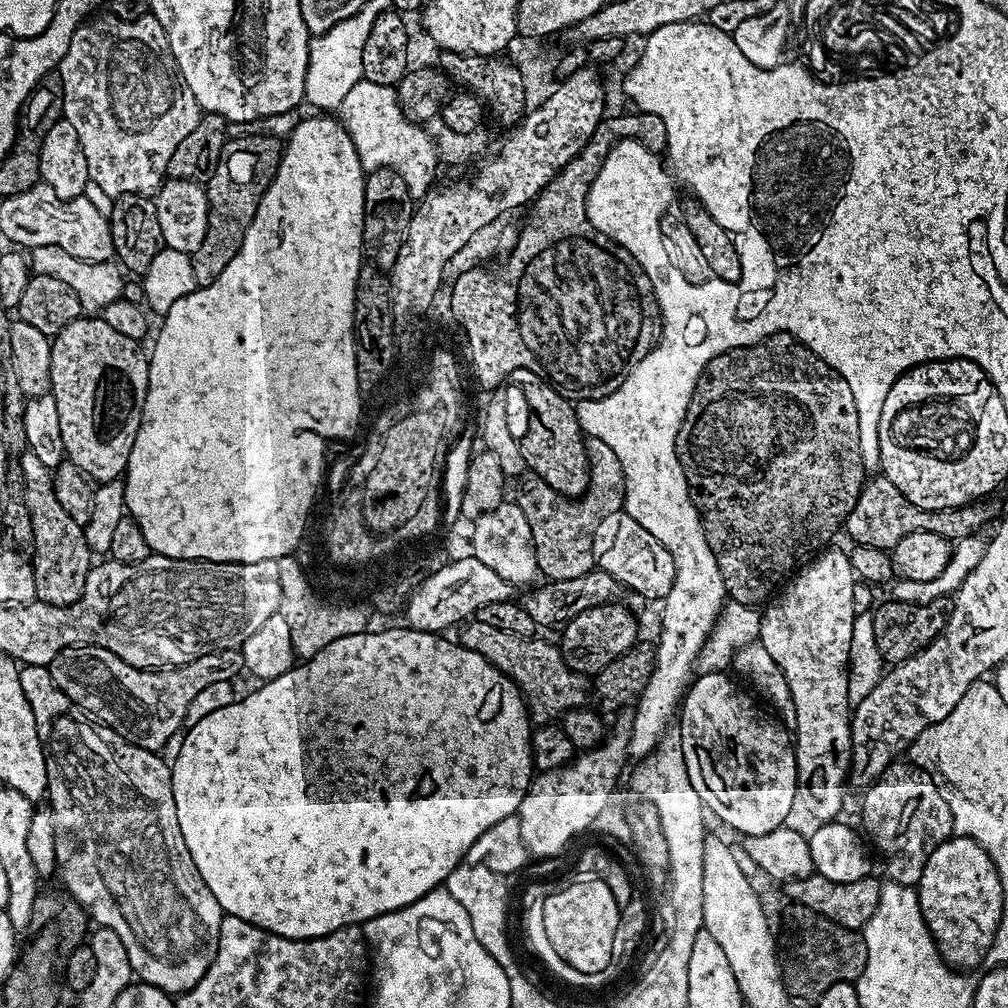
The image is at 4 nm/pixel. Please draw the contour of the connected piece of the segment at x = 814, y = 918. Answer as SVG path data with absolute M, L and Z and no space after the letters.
M792 904L784 912L784 929L778 932L778 959L780 962L780 976L784 979L784 989L797 1002L809 1000L815 1002L820 999L830 986L838 982L854 982L866 970L866 942L859 931L843 928L835 924L830 918L818 914L801 904Z

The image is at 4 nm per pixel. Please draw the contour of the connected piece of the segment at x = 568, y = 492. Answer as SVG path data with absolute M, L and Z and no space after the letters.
M525 368L514 370L510 377L511 383L516 383L520 387L520 392L524 395L524 404L528 407L528 429L525 430L524 436L519 437L520 453L524 455L525 465L533 473L539 475L550 485L555 492L564 498L580 498L585 493L588 486L588 469L586 464L586 433L580 427L576 417L576 409L573 401L568 401L563 396L563 391L557 390L541 373L531 372Z

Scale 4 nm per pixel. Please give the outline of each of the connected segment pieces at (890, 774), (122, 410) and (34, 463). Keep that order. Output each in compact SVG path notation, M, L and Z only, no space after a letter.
M900 763L889 764L877 780L867 785L860 816L864 819L866 836L868 831L867 839L872 839L877 850L892 859L884 864L887 879L893 884L916 886L930 854L953 835L952 815L946 798L940 793L941 785L929 773Z
M96 314L80 315L51 342L50 395L58 410L66 459L93 482L121 479L128 471L130 450L142 422L149 353L140 349L141 341L118 334Z
M30 451L24 452L18 460L22 468L22 478L24 479L24 496L29 506L30 518L33 519L33 545L36 550L35 559L40 559L39 567L49 572L50 575L45 578L37 579L36 594L43 603L46 604L72 604L80 596L82 582L88 577L90 567L90 549L84 540L84 529L78 522L74 522L74 518L70 518L70 514L66 514L66 510L62 510L58 498L54 498L54 486L52 485L52 472L46 466L42 466L42 462L38 462L38 458L34 458L34 454Z

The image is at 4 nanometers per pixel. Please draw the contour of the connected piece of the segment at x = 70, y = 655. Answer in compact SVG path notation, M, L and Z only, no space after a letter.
M81 646L68 649L55 661L54 676L64 683L63 695L76 703L77 709L113 728L121 741L159 753L171 742L172 735L185 727L188 707L198 690L206 690L210 682L232 680L241 674L241 657L232 655L213 654L171 670L149 670L136 668L105 648Z

